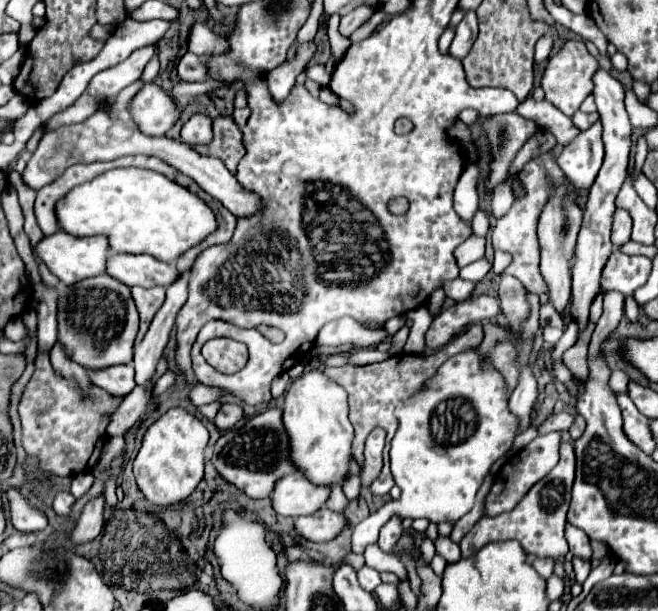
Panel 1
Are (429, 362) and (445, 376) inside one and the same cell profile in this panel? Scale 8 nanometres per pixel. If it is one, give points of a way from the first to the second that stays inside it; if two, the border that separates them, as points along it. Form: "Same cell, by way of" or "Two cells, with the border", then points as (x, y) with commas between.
Two cells, with the border (398, 408), (399, 404), (403, 403), (403, 400), (406, 400), (425, 386), (448, 359), (458, 355), (458, 353), (463, 353), (466, 349), (475, 348)

